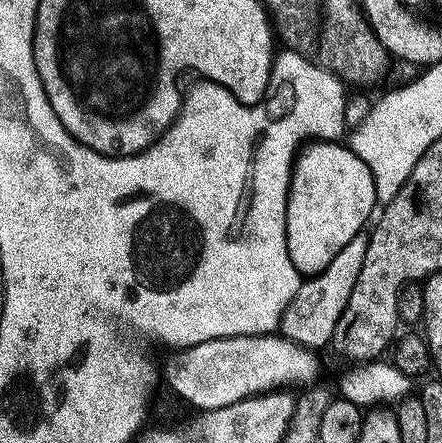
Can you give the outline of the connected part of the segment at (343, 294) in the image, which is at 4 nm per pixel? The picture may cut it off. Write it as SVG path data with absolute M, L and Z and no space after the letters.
M365 234L356 236L346 248L324 269L324 273L307 278L302 288L296 293L292 305L284 313L280 335L297 346L311 349L329 348L334 342L336 325L340 325L340 317L344 317L344 309L348 309L348 301L352 297L352 289L356 289L356 281L362 272L366 260L369 238Z

